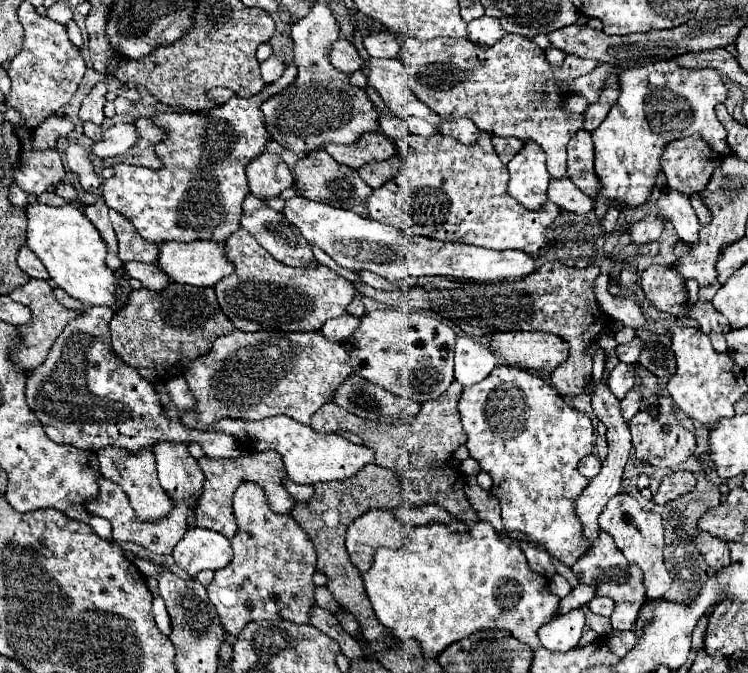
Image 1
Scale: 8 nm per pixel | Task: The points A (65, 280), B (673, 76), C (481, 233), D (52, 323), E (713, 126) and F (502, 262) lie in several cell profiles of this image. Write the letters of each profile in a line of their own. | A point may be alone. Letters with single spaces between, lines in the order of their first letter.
A
B E
C
D
F

